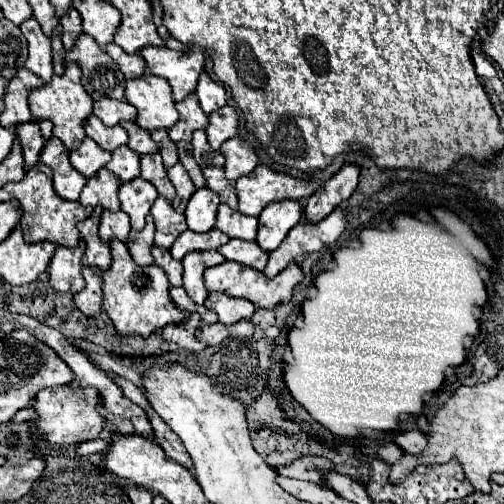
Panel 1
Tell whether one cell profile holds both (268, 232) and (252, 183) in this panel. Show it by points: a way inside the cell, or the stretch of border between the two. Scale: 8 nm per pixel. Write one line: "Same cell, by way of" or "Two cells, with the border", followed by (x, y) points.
Two cells, with the border (258, 217), (259, 214), (262, 214), (262, 211), (272, 203), (292, 200), (302, 202), (303, 204)

